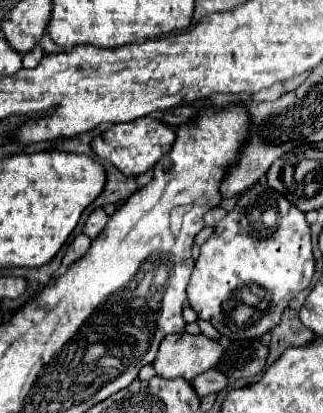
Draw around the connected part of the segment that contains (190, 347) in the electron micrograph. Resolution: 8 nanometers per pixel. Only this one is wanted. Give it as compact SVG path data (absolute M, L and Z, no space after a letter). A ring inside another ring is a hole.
M182 332L162 340L152 366L162 378L184 378L190 382L194 376L214 368L222 352L224 348L204 334Z

